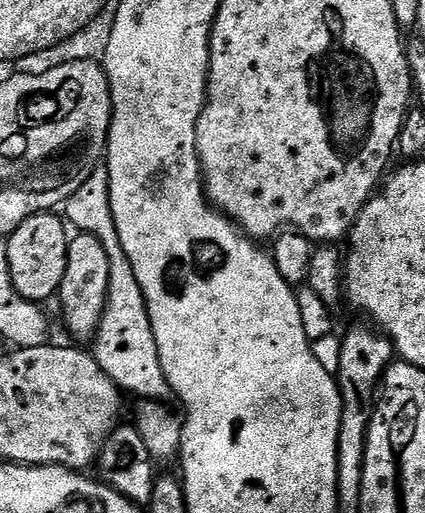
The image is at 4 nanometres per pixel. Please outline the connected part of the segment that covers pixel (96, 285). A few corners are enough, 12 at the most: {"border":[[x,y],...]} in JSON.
{"border":[[94,236],[68,240],[58,292],[76,339],[96,337],[109,258]]}

